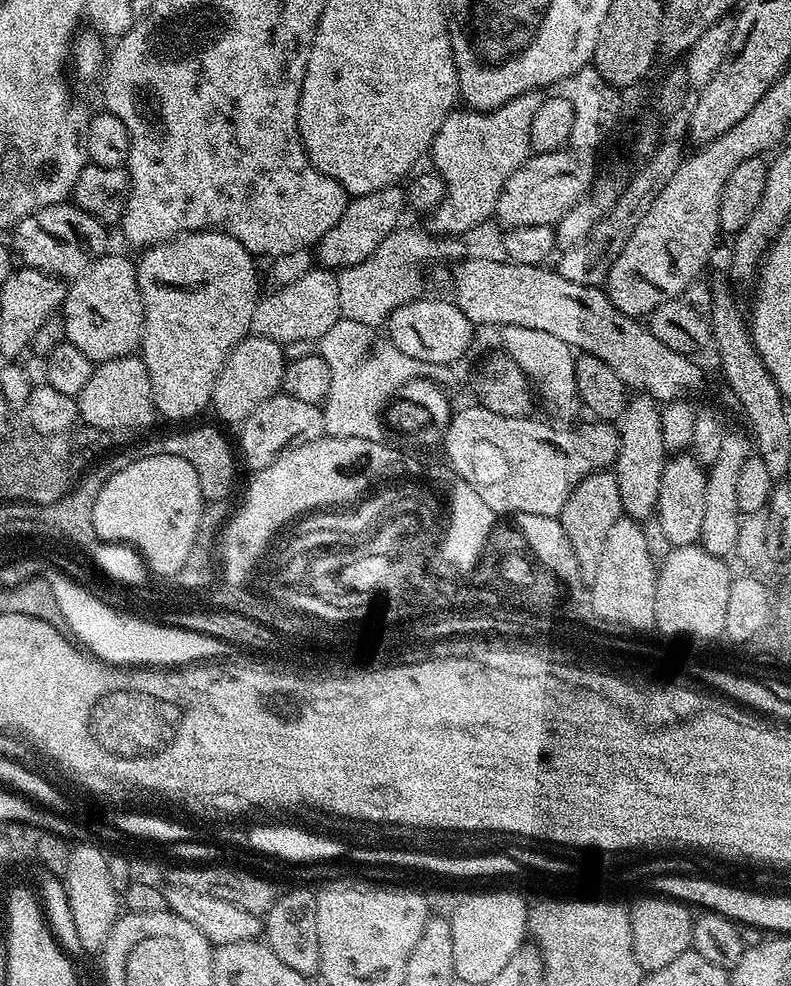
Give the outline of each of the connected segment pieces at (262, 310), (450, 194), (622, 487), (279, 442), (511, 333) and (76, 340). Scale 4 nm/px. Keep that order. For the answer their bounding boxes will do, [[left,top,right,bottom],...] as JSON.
[[251,268,341,344],[430,91,544,237],[614,396,666,522],[238,394,325,470],[499,326,577,412],[62,254,144,362]]

